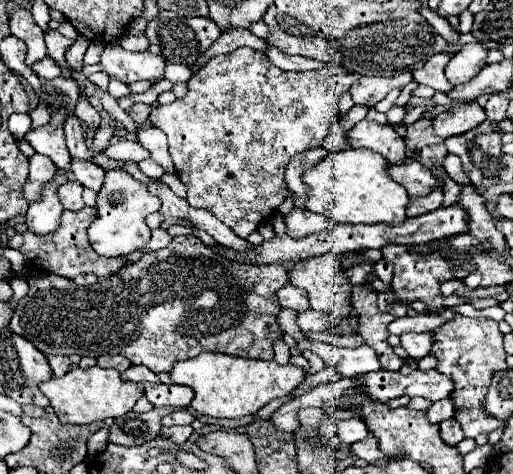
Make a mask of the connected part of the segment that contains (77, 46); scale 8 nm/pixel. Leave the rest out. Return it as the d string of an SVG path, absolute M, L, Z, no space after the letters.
M78 37L78 39L76 39L76 43L66 51L66 63L70 65L70 69L72 69L72 71L80 71L80 69L82 69L82 57L84 57L84 53L86 53L88 45L90 45L90 41L88 41L88 39Z

